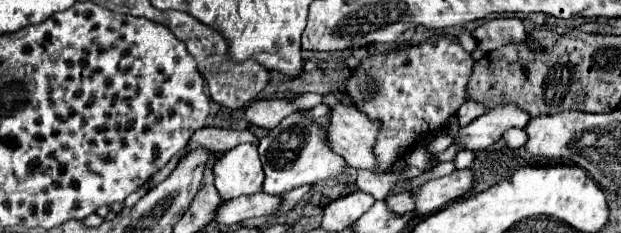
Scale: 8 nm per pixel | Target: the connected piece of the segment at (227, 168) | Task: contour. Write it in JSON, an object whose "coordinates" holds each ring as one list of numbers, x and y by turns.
{"coordinates":[[242,143,228,149,214,165,214,185,224,201,262,191,264,171,256,145]]}

